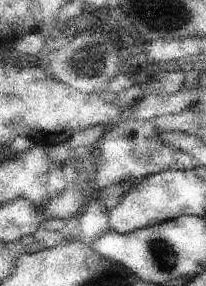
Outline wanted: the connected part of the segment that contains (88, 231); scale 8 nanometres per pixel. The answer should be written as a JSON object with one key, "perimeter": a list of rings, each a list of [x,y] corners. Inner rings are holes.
{"perimeter":[[[95,198],[87,202],[84,214],[78,217],[72,232],[81,242],[92,244],[111,230],[108,211]]]}

